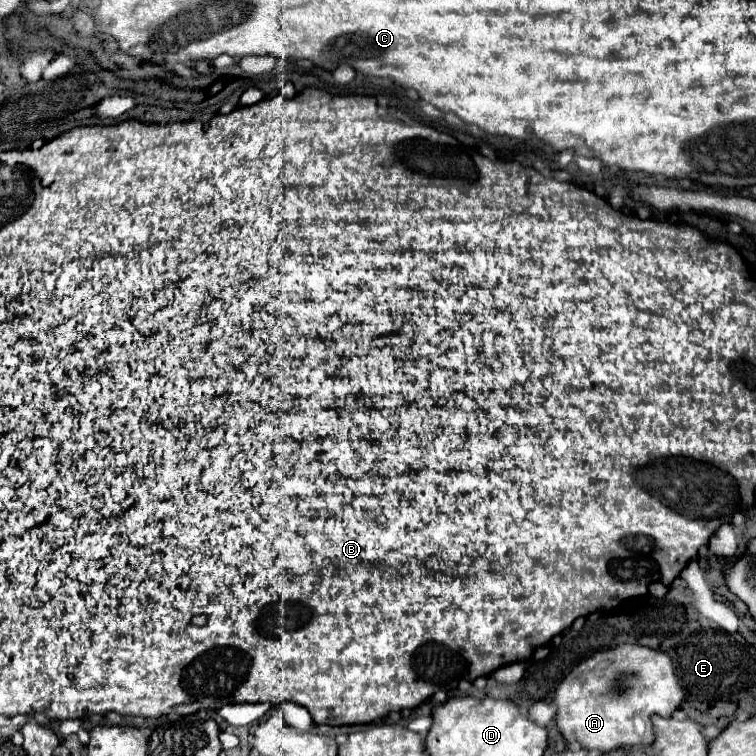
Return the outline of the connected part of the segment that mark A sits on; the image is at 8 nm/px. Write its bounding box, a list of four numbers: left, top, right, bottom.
[552,644,684,752]

